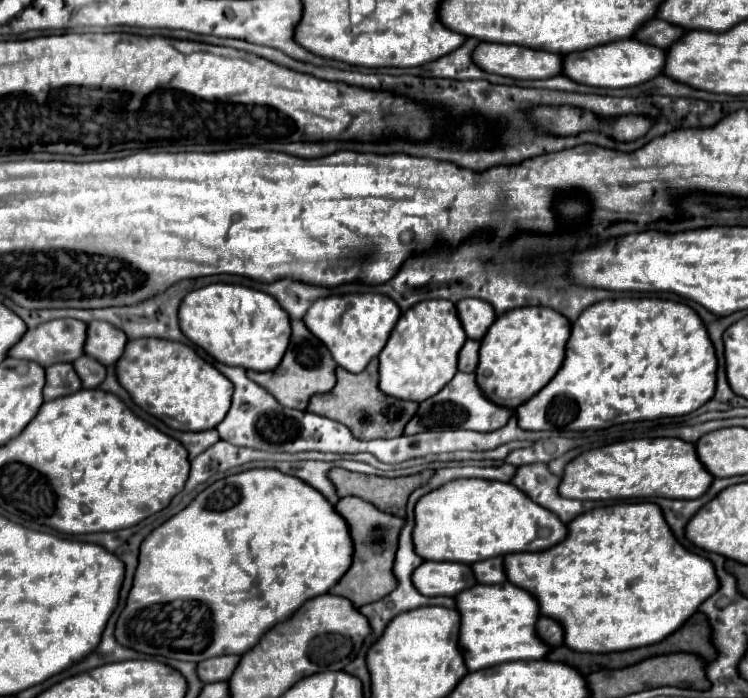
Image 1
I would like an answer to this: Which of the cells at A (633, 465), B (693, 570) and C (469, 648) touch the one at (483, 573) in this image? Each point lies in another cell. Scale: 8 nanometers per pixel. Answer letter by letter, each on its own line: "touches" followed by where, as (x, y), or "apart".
A: apart
B: touches (504, 568)
C: touches (491, 583)

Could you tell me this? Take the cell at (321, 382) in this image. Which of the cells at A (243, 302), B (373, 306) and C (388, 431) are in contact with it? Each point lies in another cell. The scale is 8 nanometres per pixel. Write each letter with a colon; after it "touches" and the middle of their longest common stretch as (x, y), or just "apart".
A: touches (282, 356)
B: touches (321, 342)
C: touches (324, 392)

